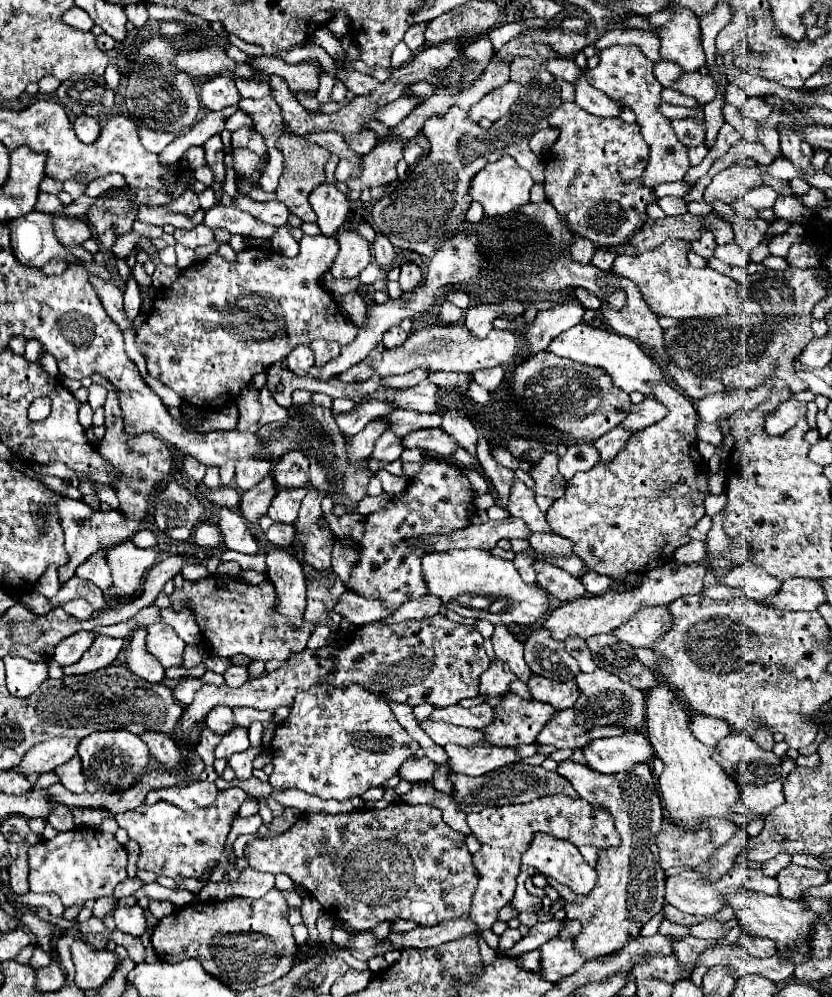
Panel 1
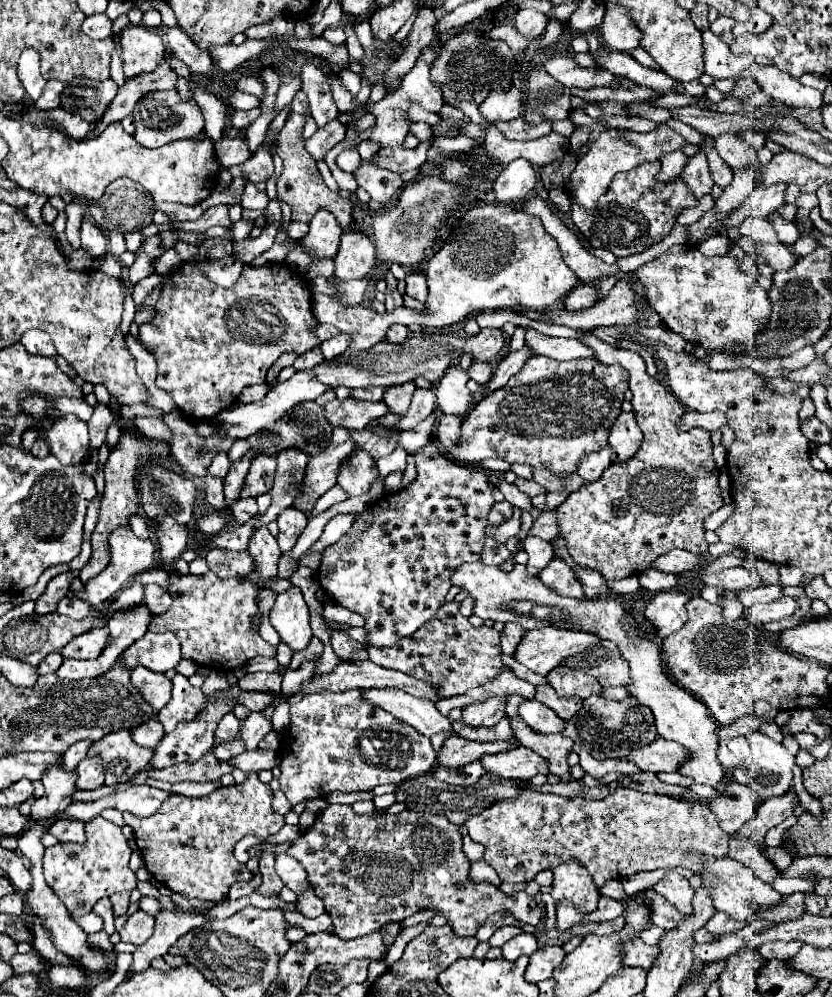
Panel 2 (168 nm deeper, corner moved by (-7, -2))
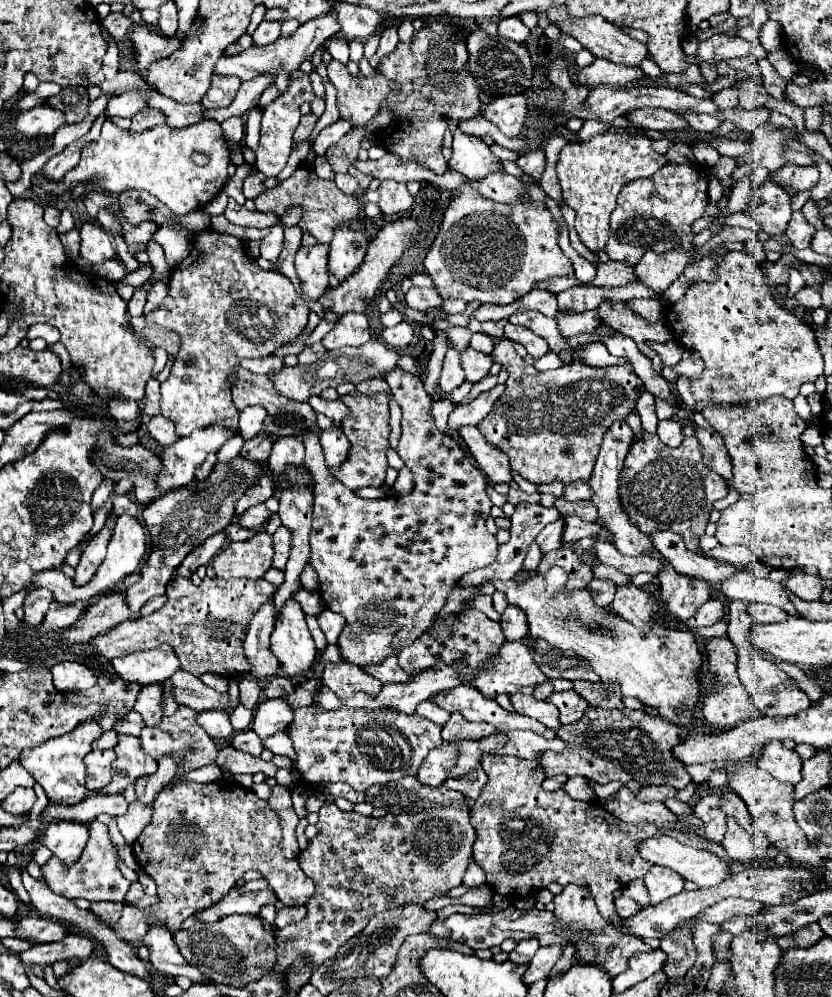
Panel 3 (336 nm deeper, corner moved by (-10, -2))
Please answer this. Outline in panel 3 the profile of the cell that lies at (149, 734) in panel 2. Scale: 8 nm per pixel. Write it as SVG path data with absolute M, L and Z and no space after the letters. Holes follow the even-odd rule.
M136 711L126 713L126 717L122 717L122 721L116 721L116 725L114 725L114 729L116 729L120 735L136 735L136 737L140 737L142 727L144 727L142 717L138 717Z

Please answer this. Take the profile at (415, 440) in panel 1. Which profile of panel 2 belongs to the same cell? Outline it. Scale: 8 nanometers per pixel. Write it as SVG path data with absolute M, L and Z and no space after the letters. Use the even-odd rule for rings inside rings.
M543 355L529 357L527 365L509 379L503 389L489 393L487 399L479 401L475 409L487 409L487 413L503 413L499 415L477 415L473 421L473 439L451 445L449 455L461 463L479 463L481 459L505 459L507 463L527 463L531 467L547 467L553 469L555 475L571 475L577 471L579 461L599 451L607 445L607 433L611 425L621 413L623 393L629 389L629 375L619 365L603 365L595 359L575 359L559 363L555 359L547 359Z

